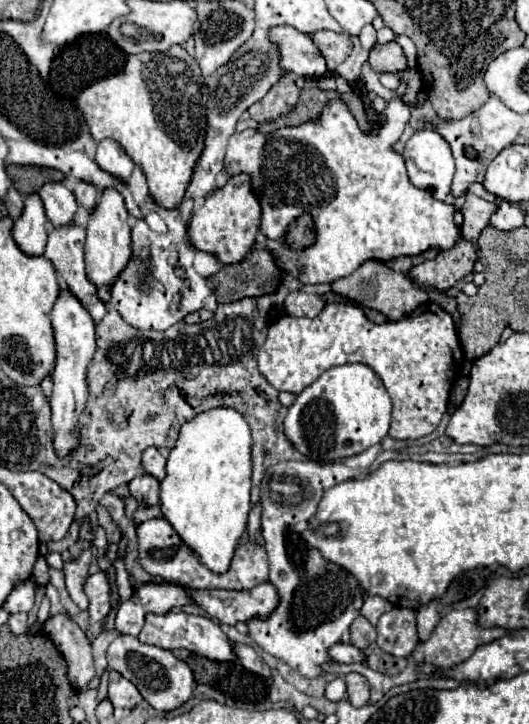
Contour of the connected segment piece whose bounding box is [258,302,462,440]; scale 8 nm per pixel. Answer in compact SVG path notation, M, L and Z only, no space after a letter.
M334 302L326 304L314 320L280 318L270 326L266 342L258 352L258 366L264 378L278 392L292 394L300 394L322 372L350 362L370 366L384 382L394 404L390 436L396 440L416 440L428 436L440 424L450 388L462 366L462 348L452 316L434 302L430 302L430 312L428 304L422 304L410 316L384 324L370 322L354 304Z

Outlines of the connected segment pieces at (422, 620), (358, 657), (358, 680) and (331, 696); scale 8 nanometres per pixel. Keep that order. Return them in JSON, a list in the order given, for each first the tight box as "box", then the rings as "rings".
[{"box":[416,600,440,642],"rings":[[[432,600],[428,606],[424,606],[424,608],[420,608],[416,612],[416,618],[418,618],[418,638],[420,638],[420,642],[426,642],[430,638],[432,628],[440,620],[440,616],[436,612],[436,604],[438,604],[438,600]]]},{"box":[328,642,364,664],"rings":[[[338,642],[334,646],[330,646],[328,650],[330,658],[334,662],[342,662],[342,664],[352,664],[352,662],[364,662],[364,654],[354,648],[352,644],[344,644],[344,642]]]},{"box":[344,674,370,708],"rings":[[[346,674],[344,676],[346,680],[346,686],[348,686],[348,700],[350,704],[354,704],[356,708],[364,706],[370,698],[370,686],[368,686],[368,680],[360,674]]]},{"box":[324,678,346,702],"rings":[[[336,678],[336,680],[332,680],[332,682],[328,684],[328,688],[326,688],[324,696],[326,696],[328,700],[332,700],[332,702],[338,702],[338,700],[342,700],[342,698],[346,696],[346,686],[344,686],[344,680],[342,680],[342,678]]]}]

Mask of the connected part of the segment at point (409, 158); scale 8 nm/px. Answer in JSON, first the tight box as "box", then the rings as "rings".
{"box":[402,130,454,202],"rings":[[[418,130],[406,142],[402,156],[410,182],[444,202],[454,176],[454,156],[446,140],[434,130]]]}

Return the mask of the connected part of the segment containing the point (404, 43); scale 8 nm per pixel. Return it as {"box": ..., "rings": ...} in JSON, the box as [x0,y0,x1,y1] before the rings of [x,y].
{"box":[396,36,418,68],"rings":[[[396,36],[396,42],[402,46],[404,56],[408,60],[408,68],[416,68],[418,66],[418,58],[416,58],[416,46],[408,36]]]}

